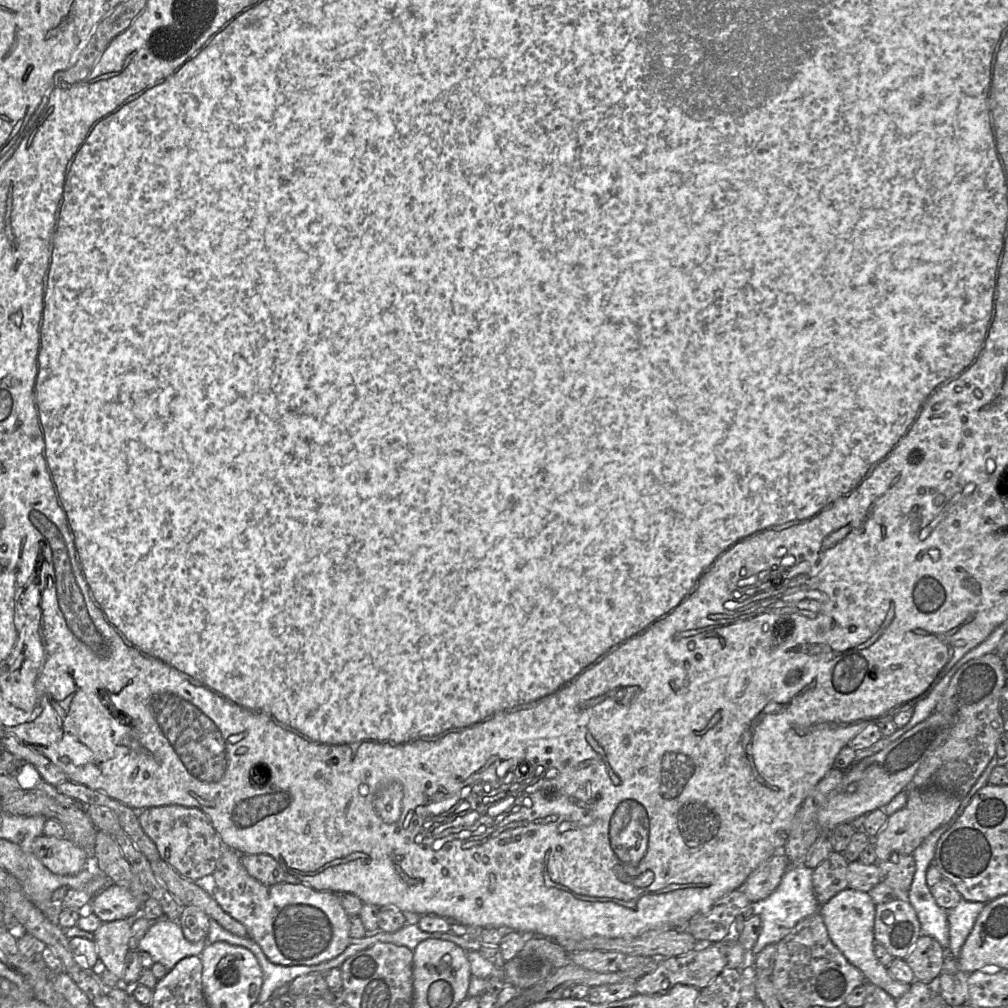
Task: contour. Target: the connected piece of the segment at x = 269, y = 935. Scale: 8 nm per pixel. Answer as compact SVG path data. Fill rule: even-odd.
M223 847L205 890L214 897L219 906L233 919L242 923L248 933L262 949L266 957L280 965L317 965L340 955L351 943L349 916L333 892L317 891L307 884L276 883L264 885L249 875L241 863L241 854Z

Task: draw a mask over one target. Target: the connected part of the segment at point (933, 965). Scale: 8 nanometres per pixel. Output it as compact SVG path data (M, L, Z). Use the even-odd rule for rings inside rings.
M920 935L905 961L911 968L915 980L932 987L943 971L945 950L933 937Z

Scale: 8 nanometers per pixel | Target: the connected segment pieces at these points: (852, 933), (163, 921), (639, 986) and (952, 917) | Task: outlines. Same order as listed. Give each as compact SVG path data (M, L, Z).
M847 888L827 903L820 906L819 913L823 918L828 935L833 944L845 958L863 974L866 982L885 990L894 1000L901 998L910 989L910 984L895 980L887 967L883 966L874 954L874 919L875 904L866 892Z
M162 917L148 929L135 950L148 952L154 963L161 963L171 970L185 957L200 956L207 944L207 940L188 941L183 935L179 921Z
M724 941L710 945L700 945L700 947L690 951L687 954L667 957L659 960L660 962L656 969L645 974L636 981L636 994L666 994L676 984L693 986L699 990L702 990L726 968L726 944Z
M962 898L954 908L946 910L949 925L948 954L952 958L958 958L960 950L984 906L985 903L970 902Z

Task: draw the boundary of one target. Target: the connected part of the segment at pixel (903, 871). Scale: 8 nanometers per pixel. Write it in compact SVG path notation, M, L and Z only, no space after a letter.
M893 855L889 860L877 863L880 879L891 887L897 899L906 899L915 874L912 855Z

